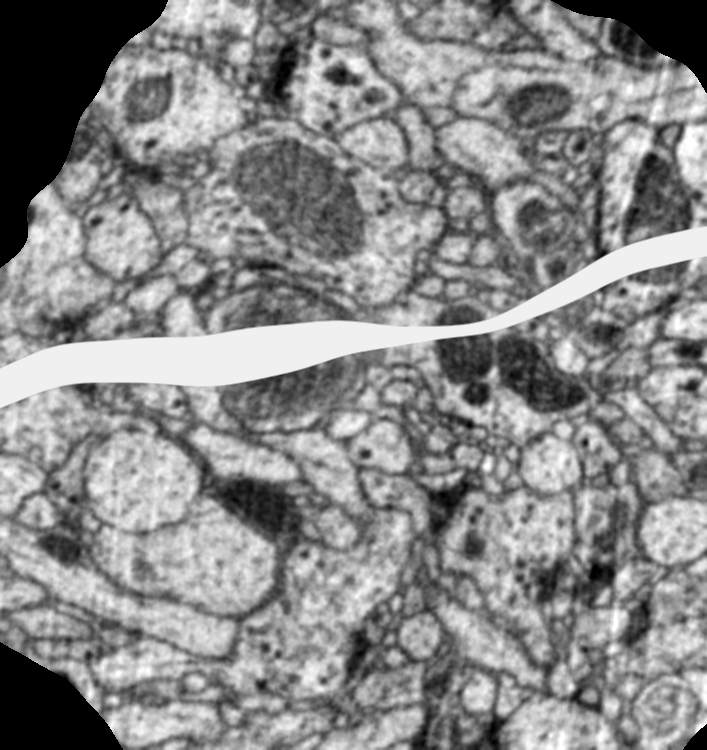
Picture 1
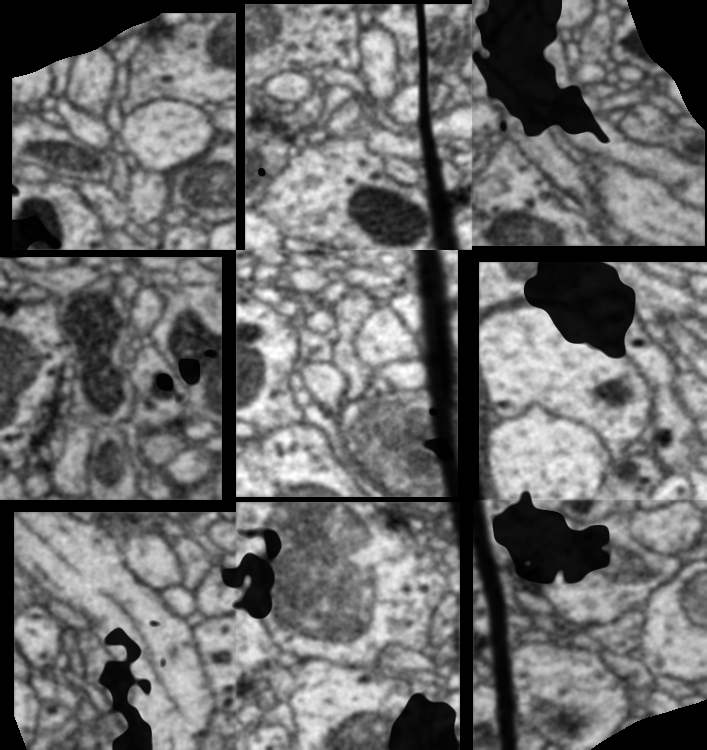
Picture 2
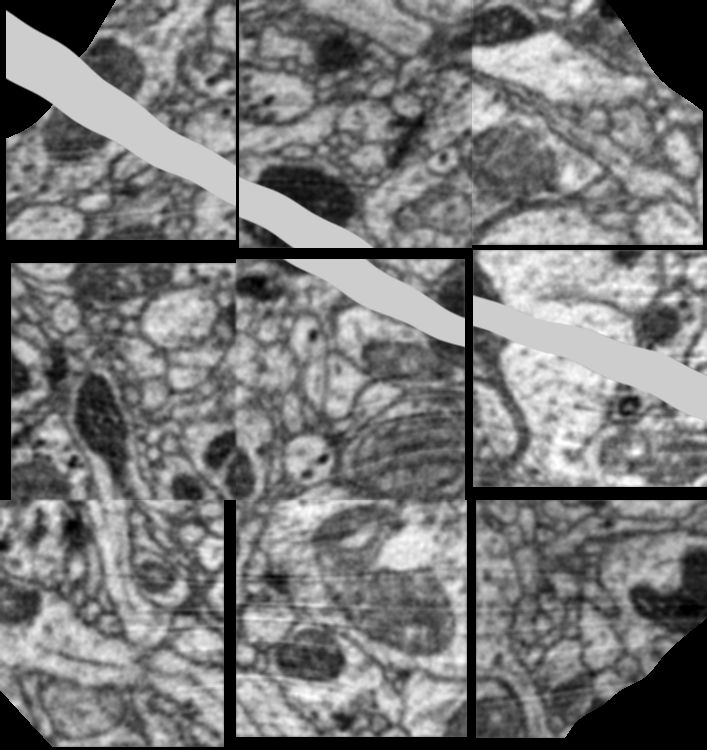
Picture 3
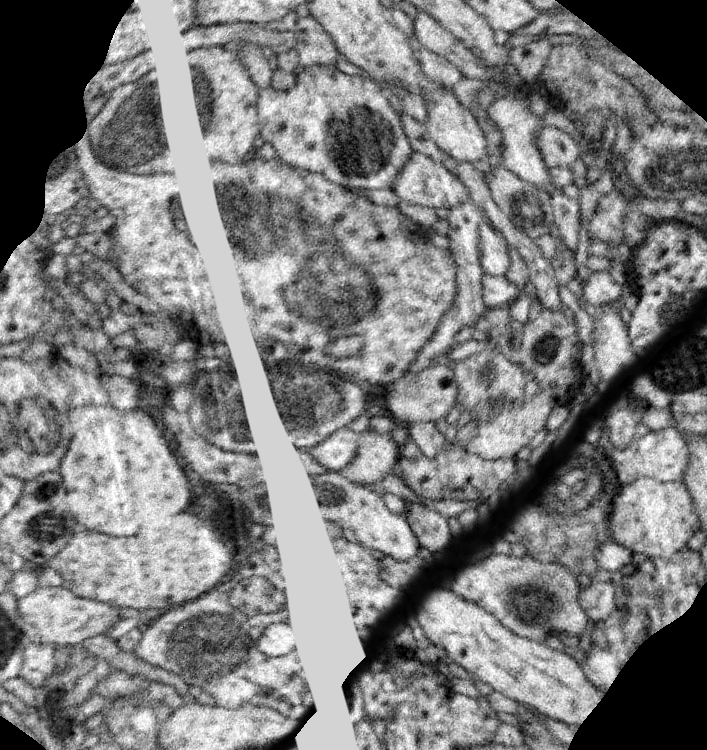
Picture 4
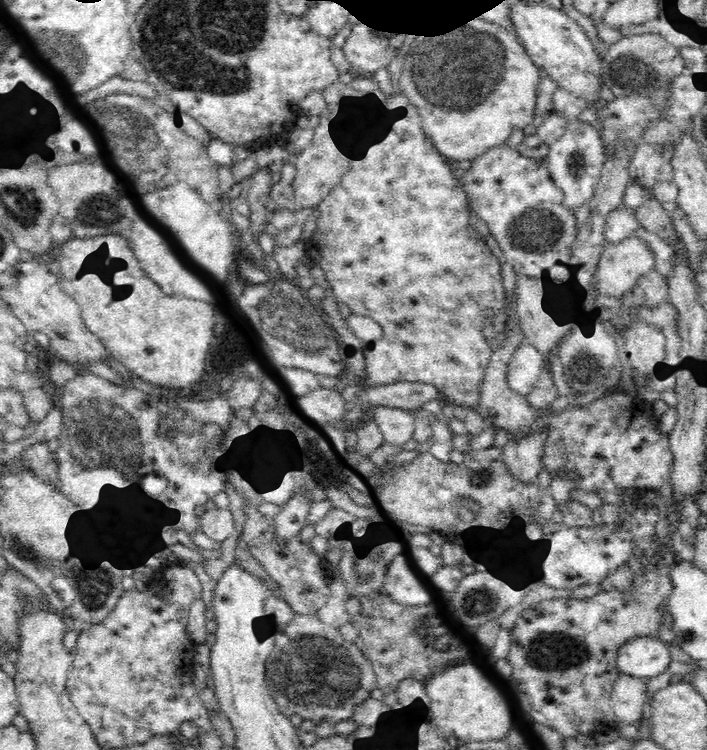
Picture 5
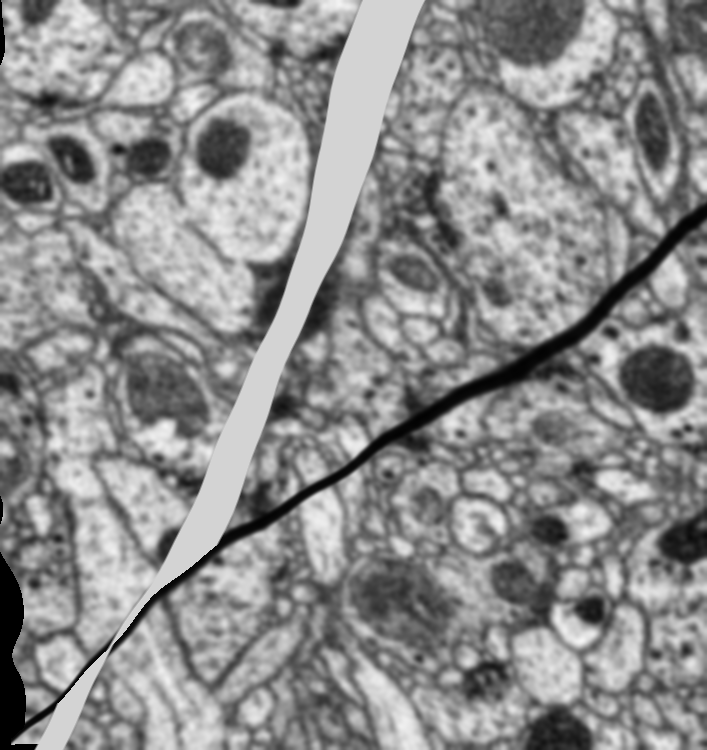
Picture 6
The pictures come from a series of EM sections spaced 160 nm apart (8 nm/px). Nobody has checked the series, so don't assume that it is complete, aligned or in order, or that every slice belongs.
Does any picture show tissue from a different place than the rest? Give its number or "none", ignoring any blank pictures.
none

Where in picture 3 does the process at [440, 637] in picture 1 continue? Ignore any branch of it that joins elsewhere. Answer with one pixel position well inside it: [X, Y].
[368, 159]

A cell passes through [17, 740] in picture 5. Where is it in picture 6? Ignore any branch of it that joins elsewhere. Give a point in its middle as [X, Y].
[39, 701]

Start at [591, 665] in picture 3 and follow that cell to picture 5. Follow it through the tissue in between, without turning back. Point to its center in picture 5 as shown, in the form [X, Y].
[330, 17]

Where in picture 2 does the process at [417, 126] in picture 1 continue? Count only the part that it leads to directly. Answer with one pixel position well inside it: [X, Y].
[194, 561]

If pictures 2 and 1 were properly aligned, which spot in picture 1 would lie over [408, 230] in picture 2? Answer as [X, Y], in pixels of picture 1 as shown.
[444, 544]

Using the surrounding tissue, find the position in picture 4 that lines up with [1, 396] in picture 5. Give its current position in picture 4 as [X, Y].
[120, 701]

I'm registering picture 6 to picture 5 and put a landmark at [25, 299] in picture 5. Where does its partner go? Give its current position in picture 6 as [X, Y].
[77, 248]

